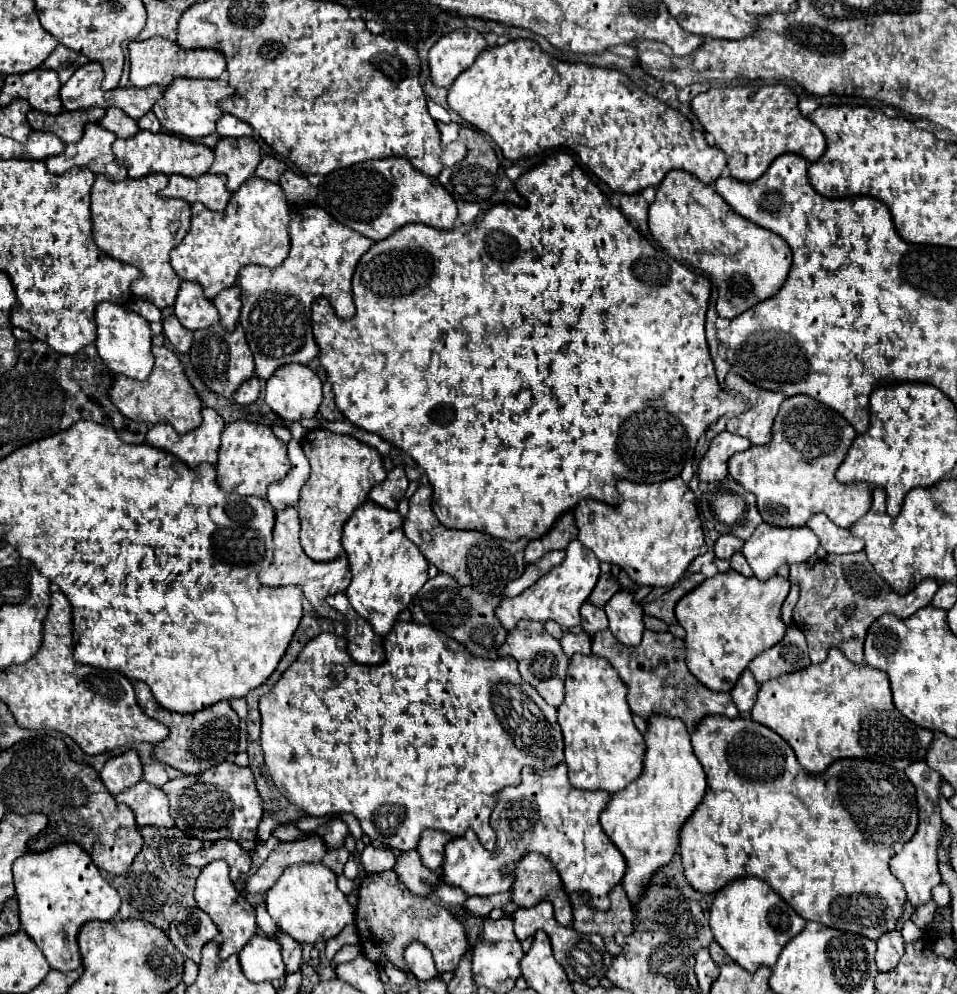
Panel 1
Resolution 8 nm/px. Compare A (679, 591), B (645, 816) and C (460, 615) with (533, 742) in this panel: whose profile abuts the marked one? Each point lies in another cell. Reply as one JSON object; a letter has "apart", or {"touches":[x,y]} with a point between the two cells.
{"A":"apart","B":"apart","C":{"touches":[455,640]}}

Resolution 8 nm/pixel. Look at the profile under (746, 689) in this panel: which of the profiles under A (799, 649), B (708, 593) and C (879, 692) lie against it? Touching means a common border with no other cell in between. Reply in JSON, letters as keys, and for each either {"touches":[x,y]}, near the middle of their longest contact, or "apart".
{"A":{"touches":[753,675]},"B":{"touches":[737,679]},"C":{"touches":[756,699]}}

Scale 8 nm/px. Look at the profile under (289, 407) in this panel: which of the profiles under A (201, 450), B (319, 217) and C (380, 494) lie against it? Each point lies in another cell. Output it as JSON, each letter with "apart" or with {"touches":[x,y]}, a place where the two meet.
{"A":"apart","B":{"touches":[283,365]},"C":"apart"}

